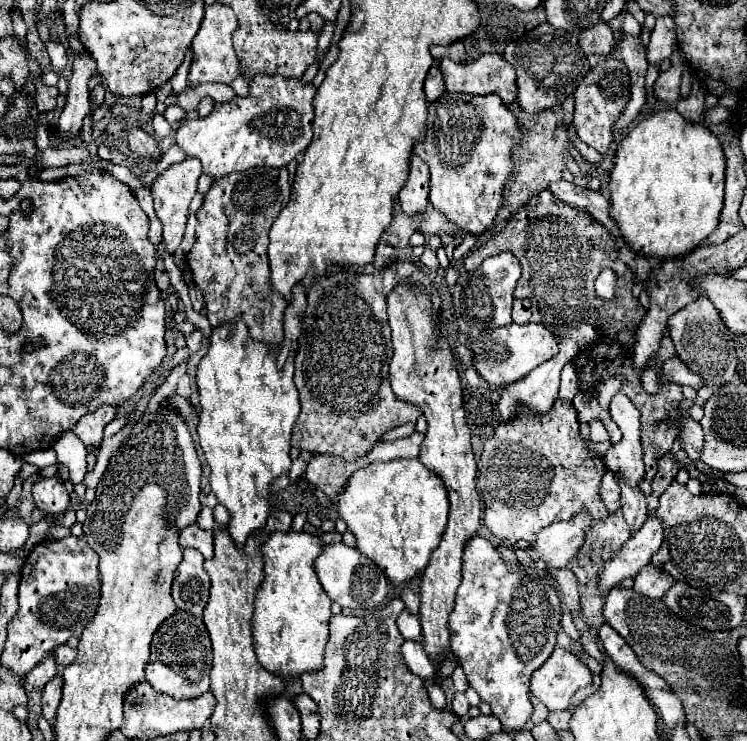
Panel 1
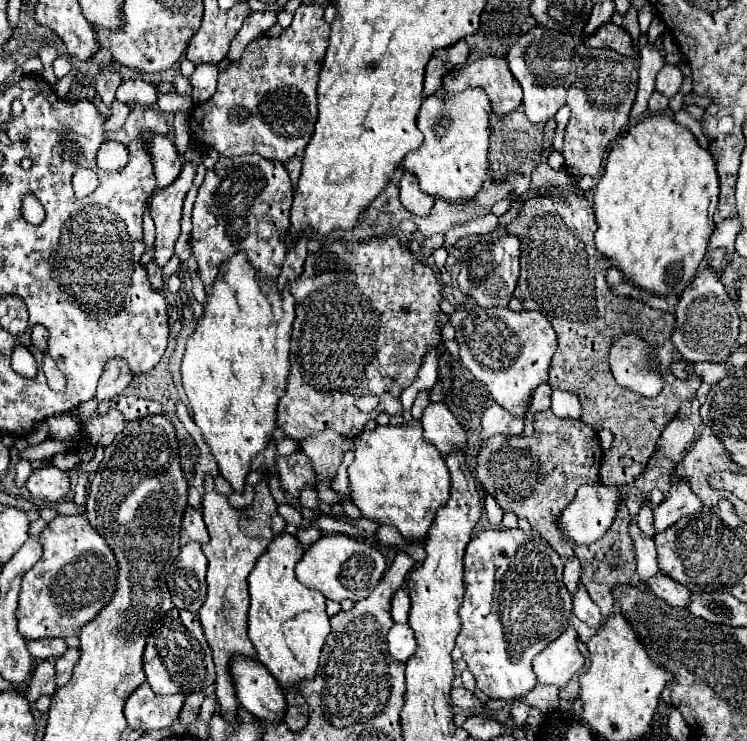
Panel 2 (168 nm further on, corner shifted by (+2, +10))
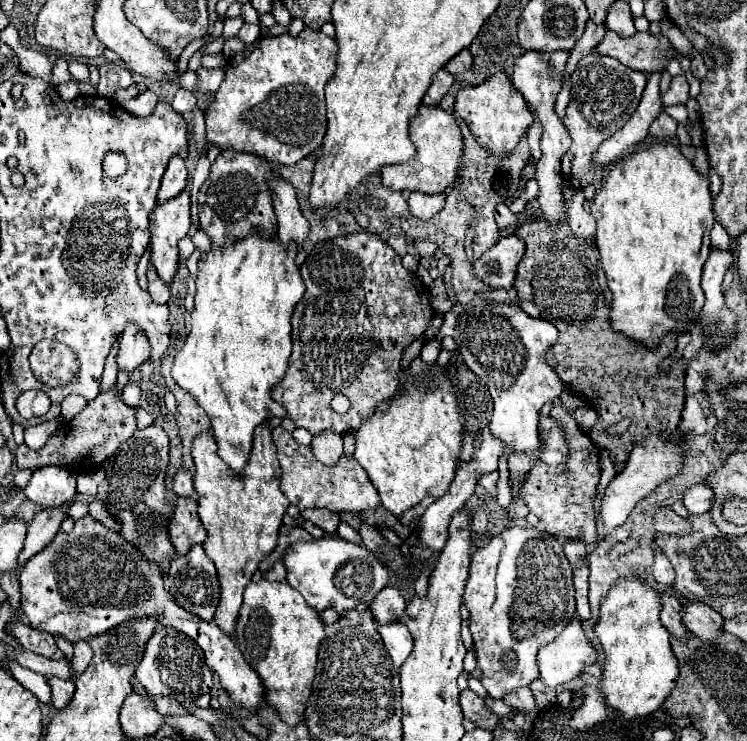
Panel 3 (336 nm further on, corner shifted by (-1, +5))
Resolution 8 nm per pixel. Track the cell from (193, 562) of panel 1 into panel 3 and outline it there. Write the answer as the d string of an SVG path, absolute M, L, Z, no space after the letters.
M194 544L188 554L172 560L170 570L164 574L164 582L178 606L182 606L184 610L196 614L198 618L202 618L206 622L212 620L218 600L220 600L220 586L218 586L218 578L216 578L216 568L200 544Z

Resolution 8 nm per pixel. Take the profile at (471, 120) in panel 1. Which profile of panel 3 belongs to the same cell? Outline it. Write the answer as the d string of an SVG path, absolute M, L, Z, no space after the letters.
M420 106L410 122L410 138L418 148L416 158L382 168L382 184L392 190L418 190L424 194L444 194L458 184L464 168L464 136L456 116L440 106Z

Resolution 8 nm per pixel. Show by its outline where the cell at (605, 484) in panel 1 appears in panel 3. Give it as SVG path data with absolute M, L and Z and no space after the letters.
M660 506L654 516L652 516L652 524L658 532L664 534L682 534L690 528L686 518L680 518L676 512L672 512L668 506Z

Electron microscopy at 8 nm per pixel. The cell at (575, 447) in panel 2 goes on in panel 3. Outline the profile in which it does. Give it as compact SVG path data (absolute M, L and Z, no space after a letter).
M554 407L550 416L560 422L566 446L568 446L568 458L566 462L558 466L548 466L544 462L536 462L530 472L526 474L522 486L518 488L518 498L526 502L530 512L534 512L542 524L546 524L546 532L558 534L562 542L566 540L596 540L596 522L594 522L594 498L600 482L600 450L590 440L588 434L584 434L576 420L568 414L564 407Z

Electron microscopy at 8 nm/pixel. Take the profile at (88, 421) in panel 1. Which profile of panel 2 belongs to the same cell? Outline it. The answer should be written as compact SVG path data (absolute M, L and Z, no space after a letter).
M119 357L109 361L97 385L97 399L103 401L103 399L117 397L129 385L131 379L133 379L133 373L129 373L129 365L125 365L125 361L121 361Z

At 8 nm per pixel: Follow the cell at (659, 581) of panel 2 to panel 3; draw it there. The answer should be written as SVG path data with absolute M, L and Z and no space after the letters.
M686 600L682 604L682 622L684 626L704 640L716 640L722 634L722 616L704 602Z

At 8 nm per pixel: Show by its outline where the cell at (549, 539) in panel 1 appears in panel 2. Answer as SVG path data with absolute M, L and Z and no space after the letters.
M603 483L581 485L575 495L575 501L559 517L559 531L577 545L581 543L589 545L601 539L609 531L609 525L613 523L619 505L621 505L621 489L617 485L603 485Z

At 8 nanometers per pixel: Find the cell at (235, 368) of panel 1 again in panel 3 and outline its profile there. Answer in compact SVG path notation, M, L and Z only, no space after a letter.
M250 236L248 240L240 240L232 246L214 246L210 252L202 254L202 260L198 264L198 292L194 296L196 308L192 312L192 330L182 350L176 354L172 378L192 394L192 398L210 418L218 454L234 472L242 472L248 462L256 426L260 426L268 418L286 416L286 410L272 400L270 392L276 384L282 382L288 370L288 360L292 354L290 322L294 306L304 294L304 282L300 278L298 266L294 264L294 258L296 246L288 246L288 250L284 250L280 240Z

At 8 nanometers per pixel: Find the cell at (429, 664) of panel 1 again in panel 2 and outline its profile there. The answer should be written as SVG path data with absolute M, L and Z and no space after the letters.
M393 625L387 633L387 645L389 645L389 653L397 661L405 663L415 651L415 637L409 625Z

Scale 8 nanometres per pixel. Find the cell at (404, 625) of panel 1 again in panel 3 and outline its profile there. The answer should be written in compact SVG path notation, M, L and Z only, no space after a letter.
M386 586L372 600L370 610L372 610L374 618L378 620L378 624L394 624L406 612L406 600L404 600L404 596L400 594L398 588Z

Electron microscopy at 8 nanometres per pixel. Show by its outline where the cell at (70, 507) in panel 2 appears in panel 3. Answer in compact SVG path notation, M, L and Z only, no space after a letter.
M96 500L96 502L88 504L88 514L90 514L92 518L96 518L98 522L102 522L104 526L108 526L108 528L112 528L112 530L116 530L116 522L112 522L112 516L108 514L108 510L106 510L104 502Z

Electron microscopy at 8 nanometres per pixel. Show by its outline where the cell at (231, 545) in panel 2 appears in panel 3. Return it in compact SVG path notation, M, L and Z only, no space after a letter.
M268 422L256 428L250 460L242 474L228 470L224 460L218 456L214 438L206 432L196 436L192 456L196 464L194 488L198 492L198 516L208 532L202 546L214 562L220 580L220 604L216 608L214 622L220 630L234 638L244 588L252 580L254 572L258 572L260 562L276 548L282 514L290 502L280 490L280 466Z

